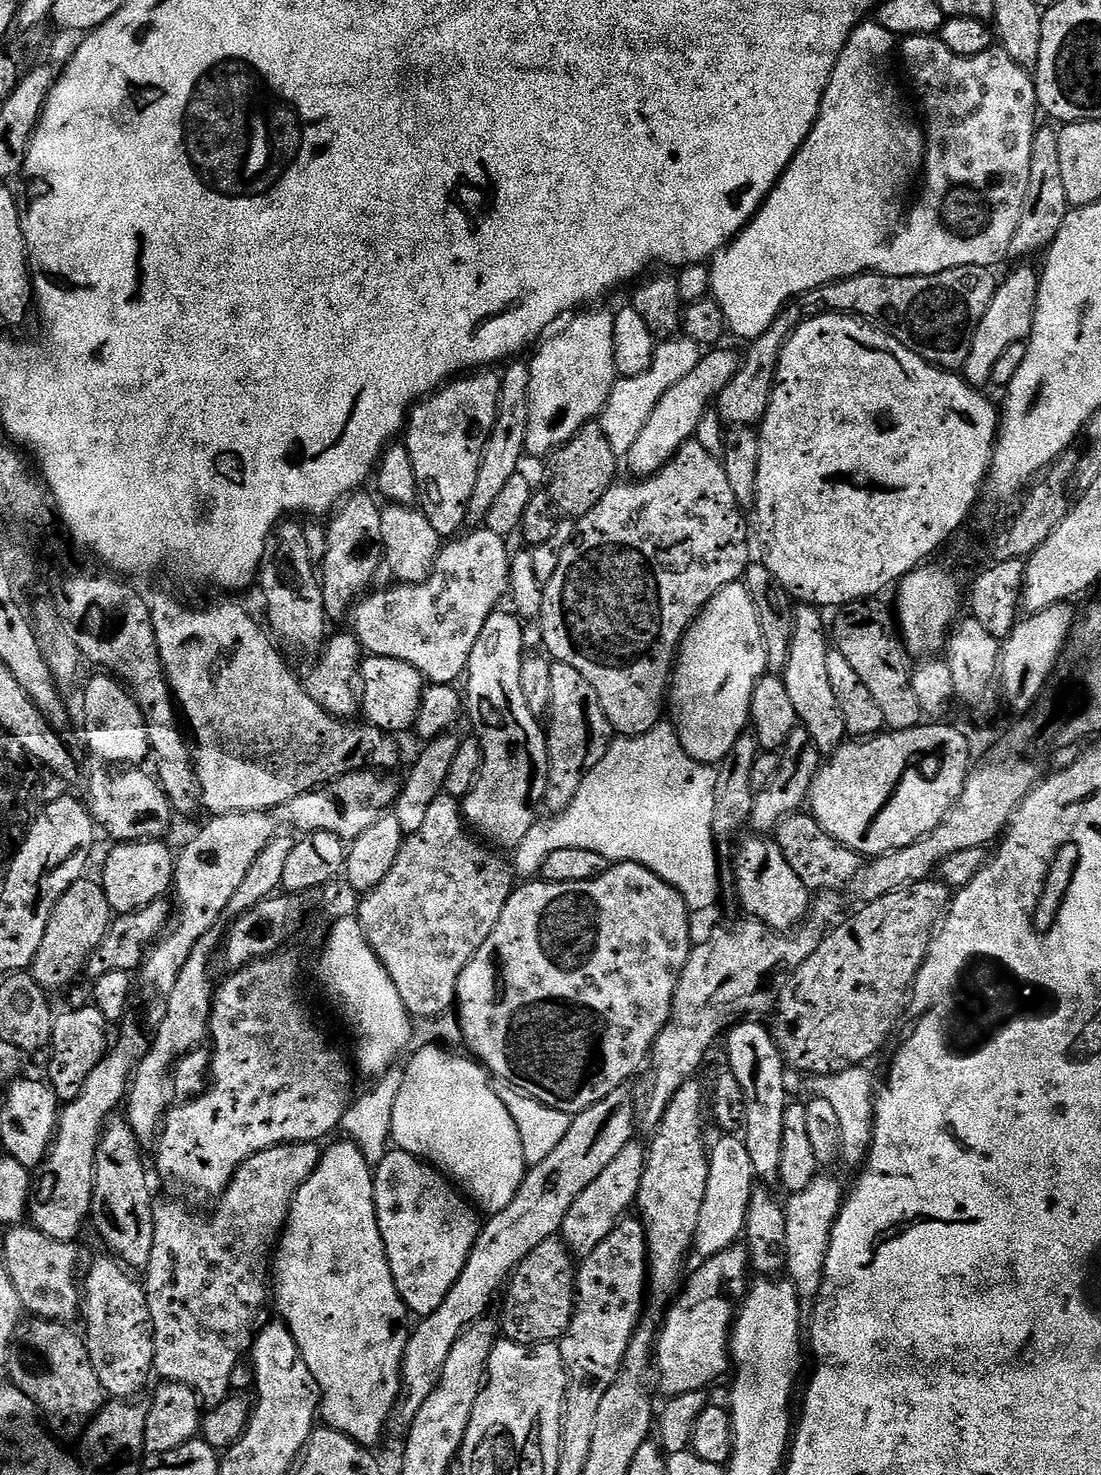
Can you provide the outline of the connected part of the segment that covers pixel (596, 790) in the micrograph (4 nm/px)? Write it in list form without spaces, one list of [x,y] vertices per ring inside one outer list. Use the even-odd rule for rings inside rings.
[[[671,722],[655,724],[641,736],[613,739],[606,758],[602,758],[602,762],[586,774],[582,786],[578,786],[574,802],[570,802],[564,812],[548,818],[552,820],[537,819],[526,838],[516,845],[516,857],[510,860],[515,875],[524,876],[520,878],[539,877],[546,858],[550,858],[554,850],[594,850],[594,854],[602,854],[602,858],[609,862],[644,864],[658,874],[662,882],[678,890],[693,913],[714,907],[720,896],[720,860],[711,830],[716,771],[713,765],[698,762],[686,754],[676,726]]]

